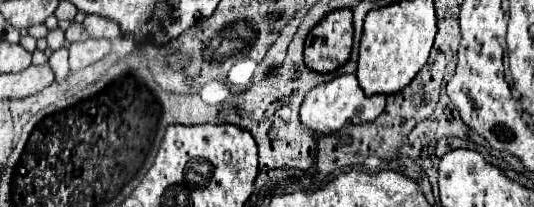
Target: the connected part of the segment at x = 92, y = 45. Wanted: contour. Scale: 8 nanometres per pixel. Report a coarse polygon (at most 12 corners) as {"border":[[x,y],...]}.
{"border":[[87,39],[69,47],[73,71],[101,61],[111,51],[107,39]]}

